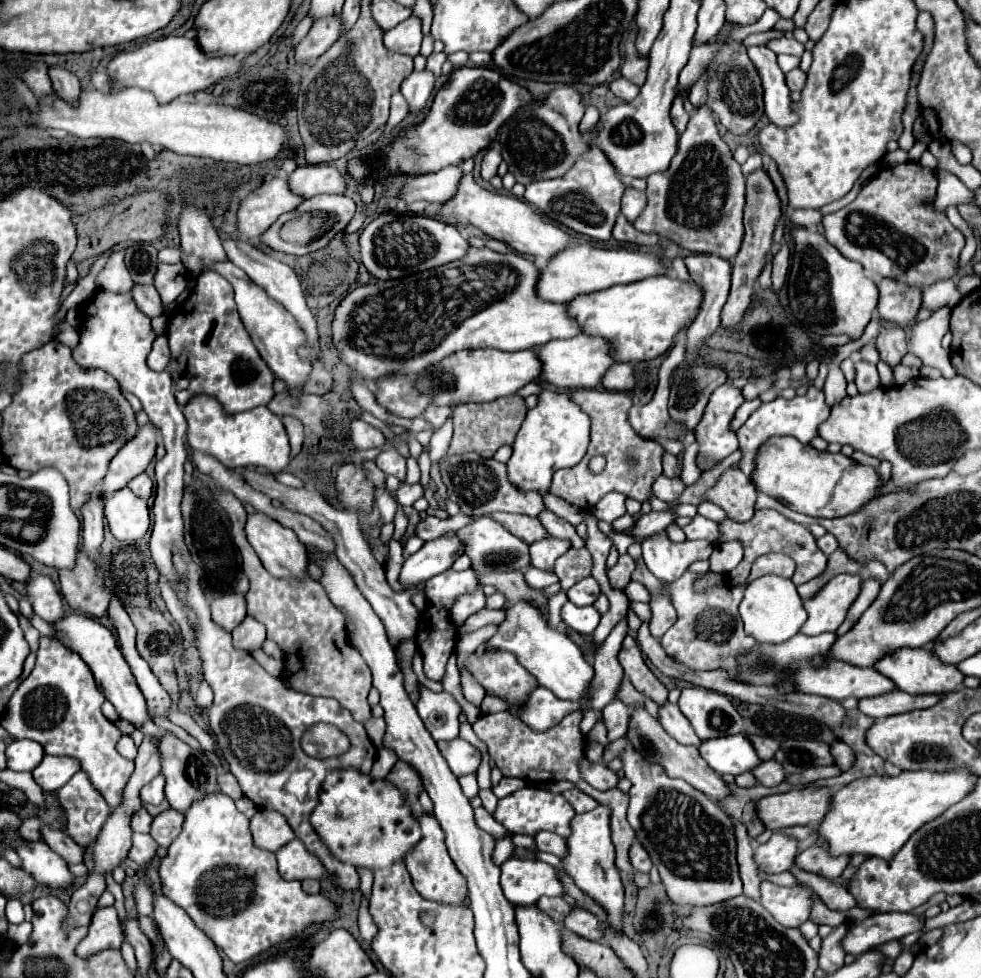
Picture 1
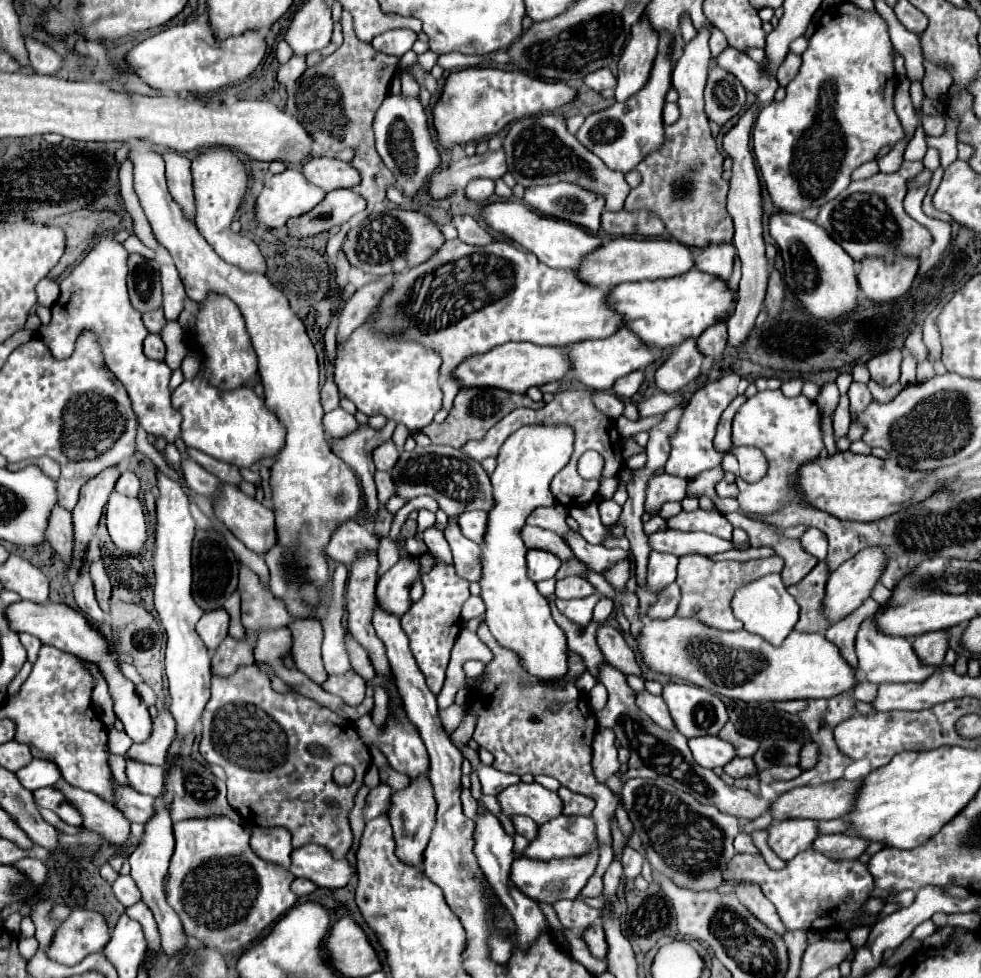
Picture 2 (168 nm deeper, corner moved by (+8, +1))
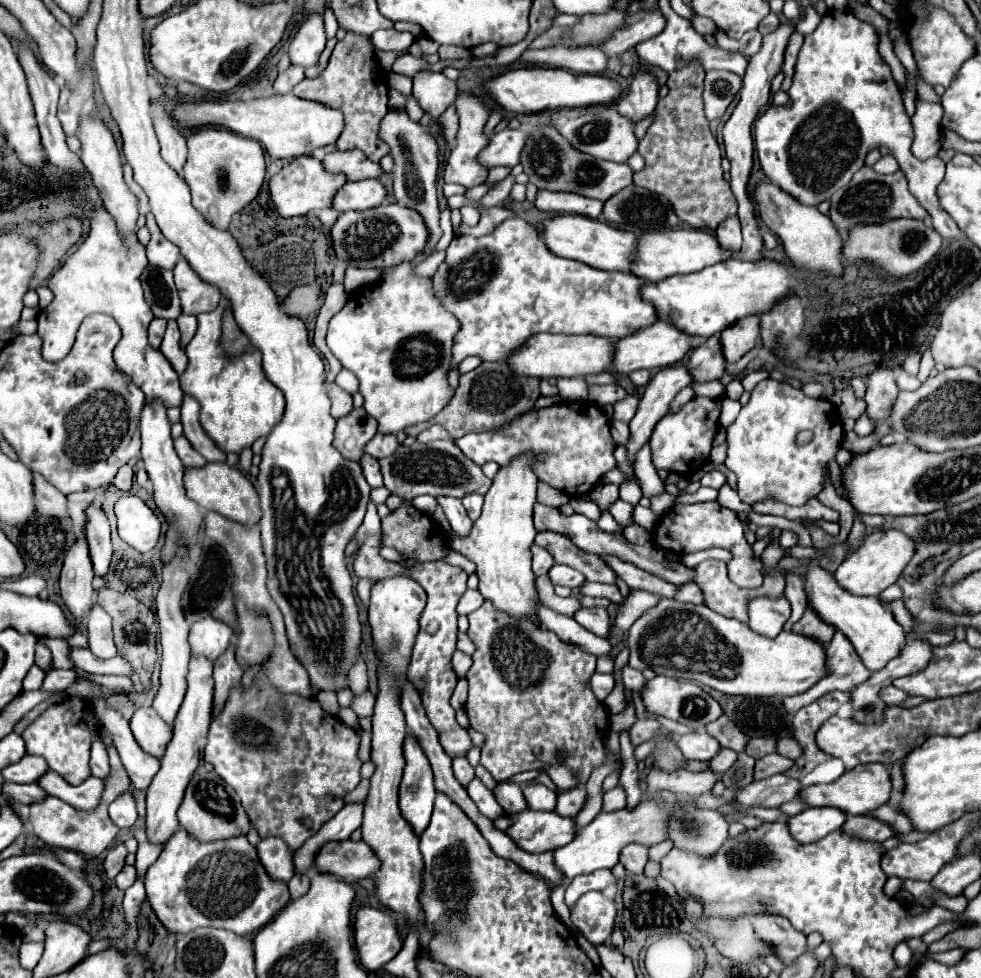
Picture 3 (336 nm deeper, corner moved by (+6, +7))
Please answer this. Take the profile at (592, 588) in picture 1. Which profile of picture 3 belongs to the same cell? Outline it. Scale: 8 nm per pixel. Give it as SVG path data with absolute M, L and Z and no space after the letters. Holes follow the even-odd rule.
M554 565L550 569L550 581L554 585L566 585L566 587L580 587L584 585L584 575L580 575L580 571L568 567L568 565Z

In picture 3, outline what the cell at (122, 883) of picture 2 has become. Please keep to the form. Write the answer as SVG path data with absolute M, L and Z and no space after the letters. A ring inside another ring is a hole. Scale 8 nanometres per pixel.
M124 865L124 869L116 875L114 883L118 885L118 889L126 891L134 883L134 879L136 879L136 867L134 865Z

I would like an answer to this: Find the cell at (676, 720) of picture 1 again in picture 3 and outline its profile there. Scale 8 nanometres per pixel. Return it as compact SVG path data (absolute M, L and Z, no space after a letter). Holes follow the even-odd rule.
M624 665L622 667L622 683L624 683L626 689L632 689L632 691L640 693L642 687L644 687L644 683L646 683L646 679L644 679L644 675L640 671L632 669L630 665Z

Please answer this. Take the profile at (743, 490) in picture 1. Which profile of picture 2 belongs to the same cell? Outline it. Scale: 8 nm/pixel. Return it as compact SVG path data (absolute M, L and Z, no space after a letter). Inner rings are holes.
M720 481L718 485L716 485L716 495L718 497L738 497L738 487L736 487L736 483L726 483L726 481Z

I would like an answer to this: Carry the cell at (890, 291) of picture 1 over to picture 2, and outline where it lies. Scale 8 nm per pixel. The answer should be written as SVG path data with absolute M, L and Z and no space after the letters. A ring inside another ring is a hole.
M874 257L862 261L858 269L862 295L874 303L888 303L904 297L912 287L918 265L918 261L910 261L908 257L902 257L902 261L896 261L894 265L886 265Z

